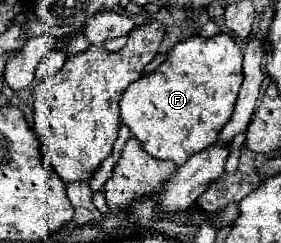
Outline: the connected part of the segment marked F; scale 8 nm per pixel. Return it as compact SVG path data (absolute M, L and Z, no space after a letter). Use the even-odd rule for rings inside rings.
M218 34L212 38L190 36L186 40L180 40L170 50L168 60L156 72L142 76L124 90L120 98L120 116L122 122L130 126L132 136L142 144L142 148L150 156L158 160L172 160L176 166L182 166L192 154L216 142L220 128L224 128L224 124L232 116L240 84L242 84L242 48L232 36L228 34Z

